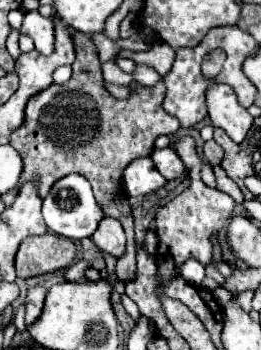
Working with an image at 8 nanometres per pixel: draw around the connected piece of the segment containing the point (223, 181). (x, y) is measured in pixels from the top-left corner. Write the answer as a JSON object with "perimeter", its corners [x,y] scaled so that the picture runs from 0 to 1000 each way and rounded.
{"perimeter":[[[824,474],[816,491],[824,491],[824,509],[831,509],[831,543],[877,554],[908,583],[923,583],[931,577],[931,549],[916,543],[916,531],[862,497],[862,486],[847,474]]]}

